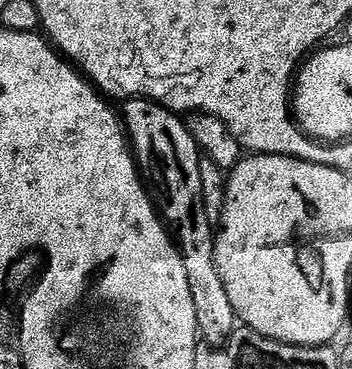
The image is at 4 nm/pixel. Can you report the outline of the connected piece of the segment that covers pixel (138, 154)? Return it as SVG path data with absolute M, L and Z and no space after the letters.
M128 99L123 105L122 121L134 156L150 185L152 180L151 188L154 190L159 212L170 226L178 242L180 255L186 263L186 271L190 275L190 285L194 291L201 338L209 346L223 347L237 333L238 318L216 262L214 223L206 215L204 206L201 151L194 143L187 124L163 104L151 99Z

